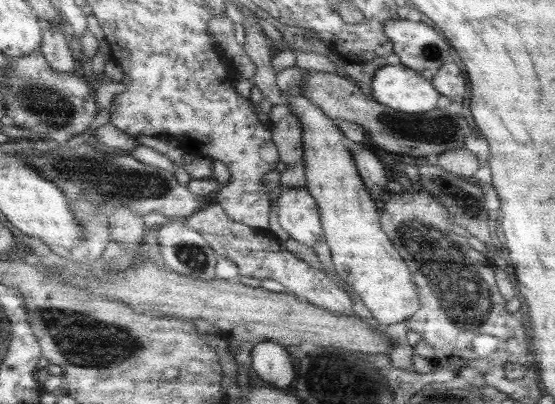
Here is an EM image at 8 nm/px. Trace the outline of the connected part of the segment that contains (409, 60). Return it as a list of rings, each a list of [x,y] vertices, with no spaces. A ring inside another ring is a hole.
[[[398,17],[385,23],[384,33],[402,65],[413,71],[437,71],[450,56],[450,45],[444,45],[445,37],[424,23]]]

